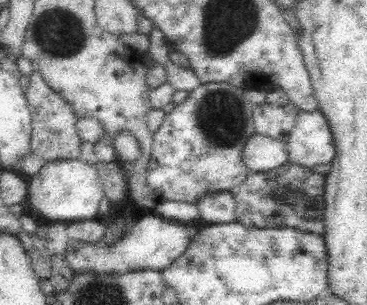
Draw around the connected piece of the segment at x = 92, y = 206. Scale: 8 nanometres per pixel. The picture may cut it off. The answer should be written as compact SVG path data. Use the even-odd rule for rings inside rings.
M54 159L46 161L42 168L27 177L28 202L40 216L55 221L83 221L100 219L98 206L104 197L104 189L97 175L95 164L80 159Z

